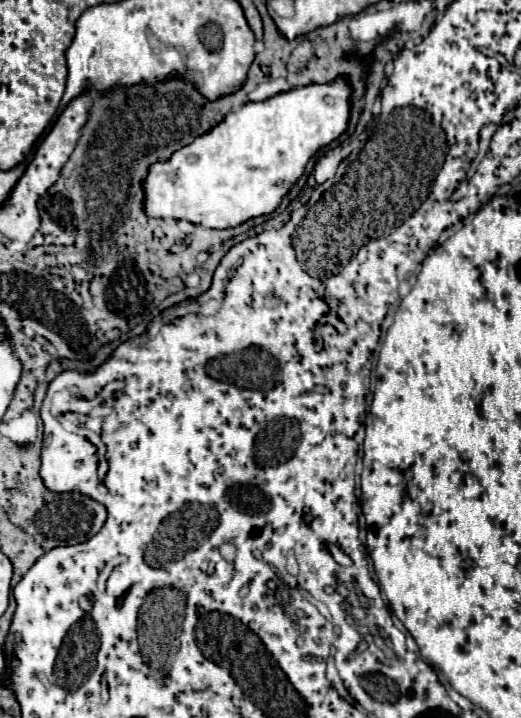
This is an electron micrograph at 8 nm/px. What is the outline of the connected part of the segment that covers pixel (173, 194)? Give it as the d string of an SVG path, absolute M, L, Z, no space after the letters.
M339 77L331 85L297 87L259 103L245 103L235 113L227 113L219 125L195 137L193 143L177 149L169 159L157 161L149 167L149 173L141 183L145 215L185 219L211 229L227 229L275 211L291 185L303 175L303 169L315 151L329 145L347 129L349 97L351 87L343 77Z

